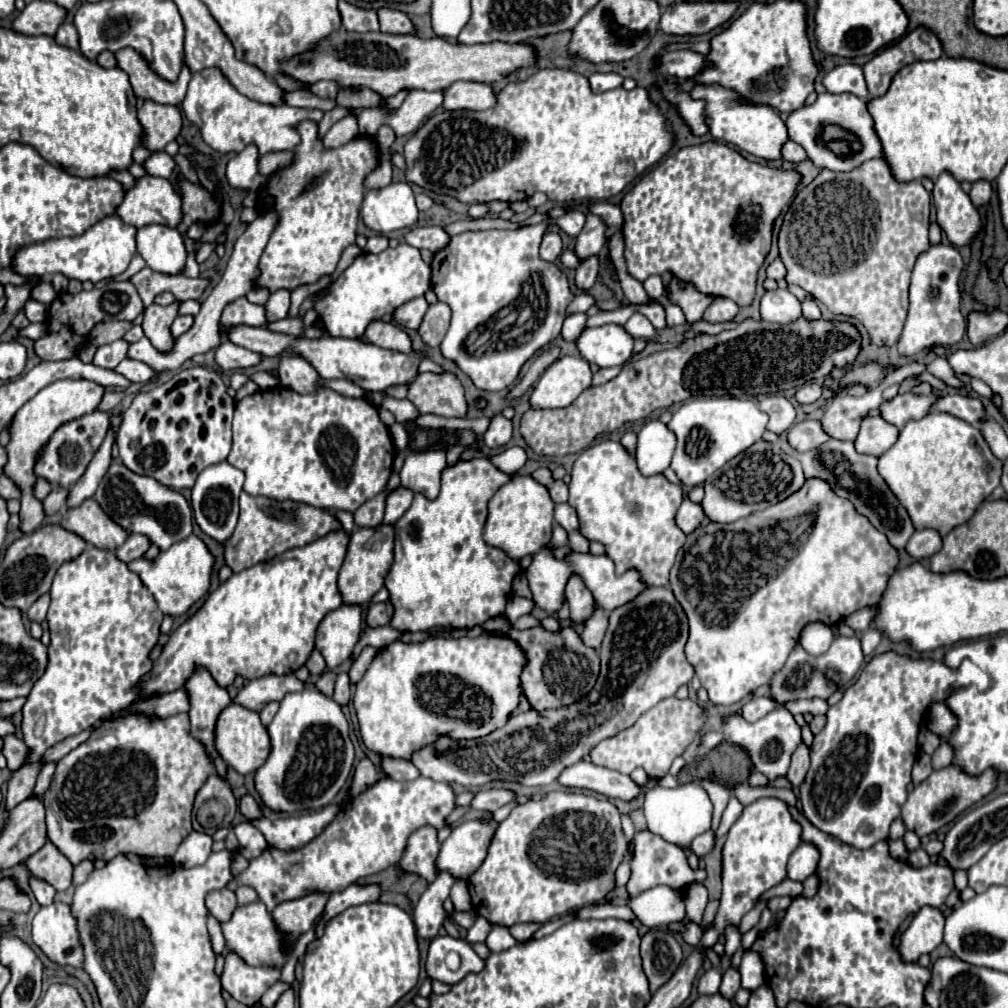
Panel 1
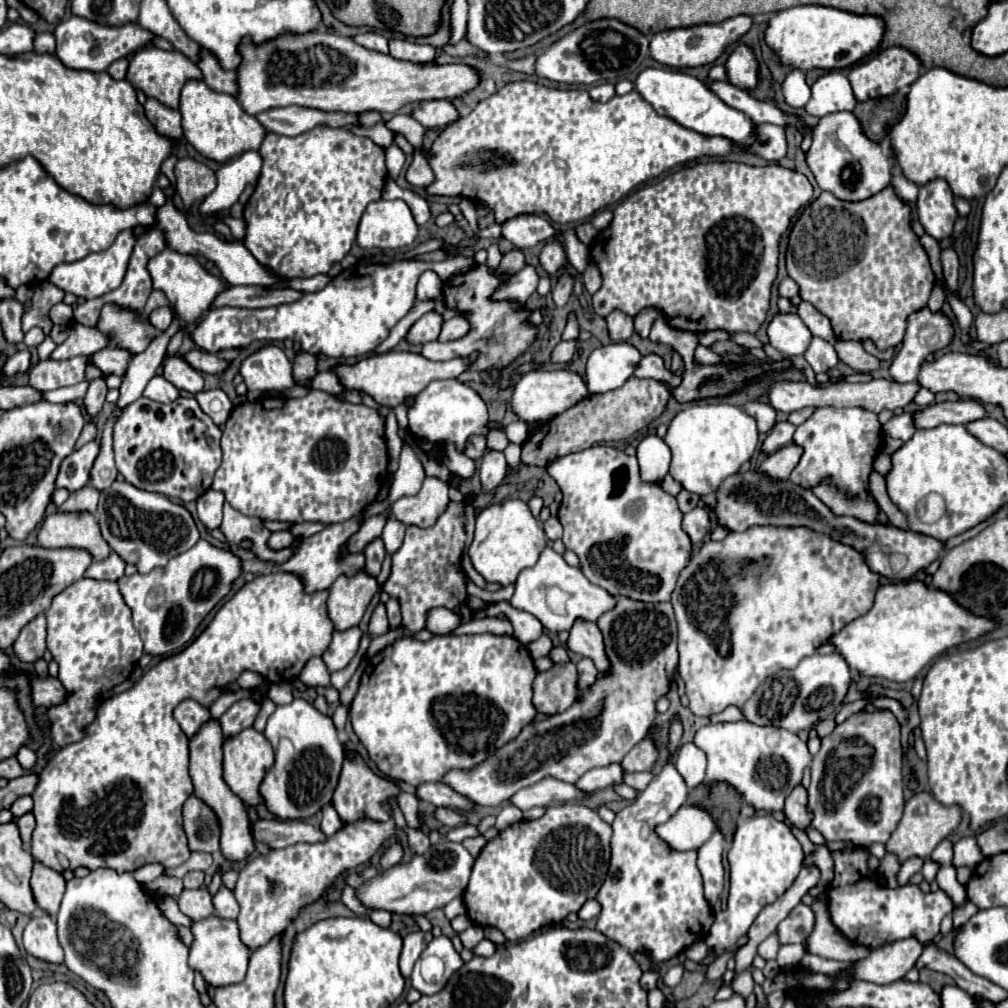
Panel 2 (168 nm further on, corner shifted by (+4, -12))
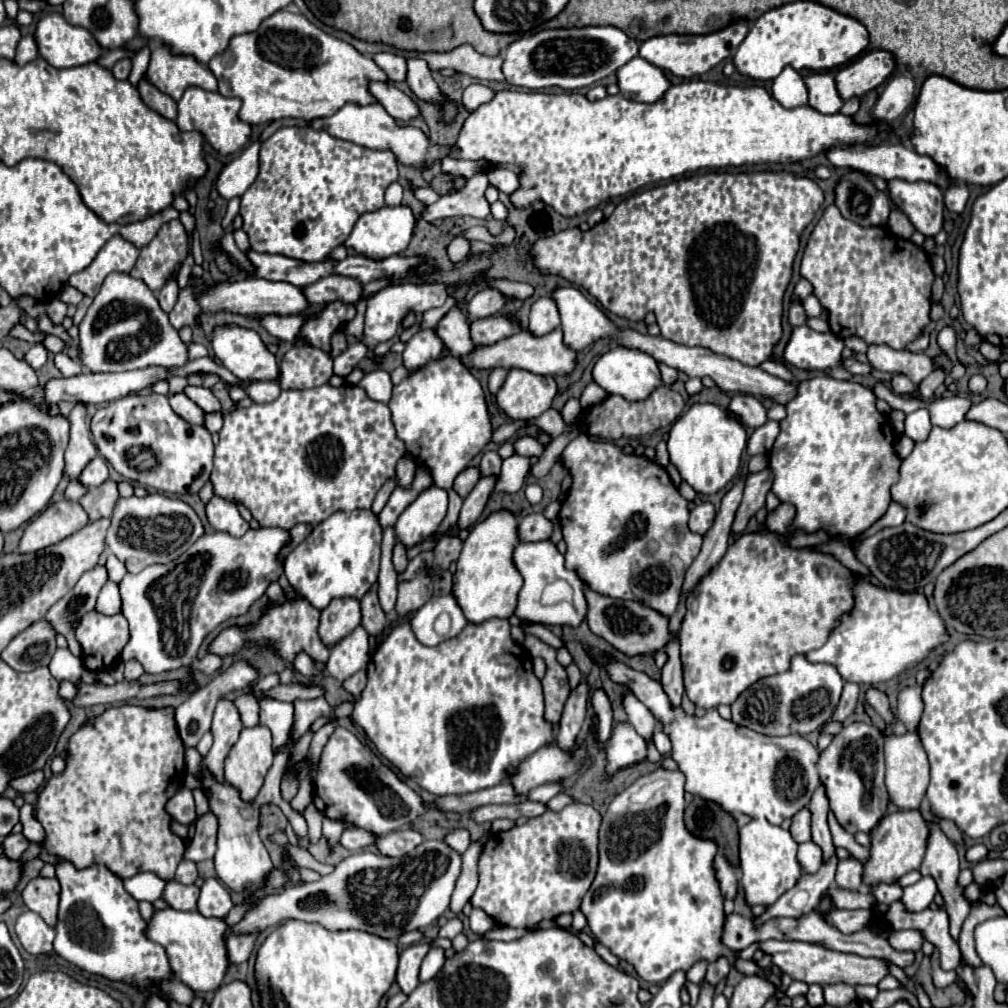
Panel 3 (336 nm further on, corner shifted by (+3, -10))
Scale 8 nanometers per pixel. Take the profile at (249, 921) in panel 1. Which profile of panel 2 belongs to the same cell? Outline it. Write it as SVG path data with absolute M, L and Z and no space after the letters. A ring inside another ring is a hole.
M208 916L204 920L192 922L190 932L192 932L194 940L192 940L192 946L190 946L188 964L190 964L192 970L202 974L202 978L208 986L218 988L218 986L238 984L238 982L244 980L250 950L240 942L240 936L238 936L238 930L236 930L236 920L224 920L224 918Z

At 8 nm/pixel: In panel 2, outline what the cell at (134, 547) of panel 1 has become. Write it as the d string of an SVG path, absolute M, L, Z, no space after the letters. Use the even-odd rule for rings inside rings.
M110 554L102 562L92 562L88 570L84 572L84 578L94 578L94 580L118 580L124 576L124 566L126 562L118 554Z

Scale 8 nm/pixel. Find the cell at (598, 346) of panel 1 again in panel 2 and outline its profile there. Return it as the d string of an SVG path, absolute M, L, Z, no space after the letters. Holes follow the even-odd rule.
M610 342L608 346L596 348L586 364L586 386L590 394L604 394L620 388L628 378L632 378L642 354L628 342Z

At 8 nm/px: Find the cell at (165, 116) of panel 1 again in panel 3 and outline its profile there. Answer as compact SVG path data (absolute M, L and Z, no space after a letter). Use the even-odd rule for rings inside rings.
M147 80L139 82L139 94L143 98L143 102L155 110L157 114L161 114L167 120L175 120L177 118L177 104L173 98L169 98L167 94L159 92L155 86L151 86Z

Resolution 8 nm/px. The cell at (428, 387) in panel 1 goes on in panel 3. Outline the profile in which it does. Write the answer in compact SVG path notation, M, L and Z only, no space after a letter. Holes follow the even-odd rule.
M495 450L485 452L481 456L479 470L481 470L481 474L499 474L499 470L501 470L501 456Z

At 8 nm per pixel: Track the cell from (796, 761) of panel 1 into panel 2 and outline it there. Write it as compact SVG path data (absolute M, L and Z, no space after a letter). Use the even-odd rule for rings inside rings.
M796 786L792 794L786 798L786 818L790 824L794 824L800 830L808 830L812 822L812 810L808 808L808 794L802 786Z

